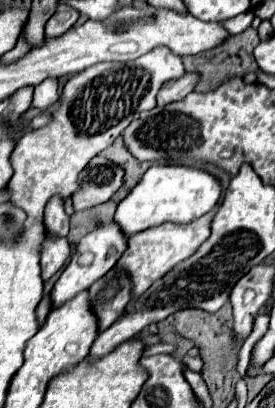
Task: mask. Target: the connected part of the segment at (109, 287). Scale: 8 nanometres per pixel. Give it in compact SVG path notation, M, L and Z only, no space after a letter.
M112 268L96 284L92 284L88 296L90 308L98 318L98 332L104 332L104 328L110 328L116 320L120 320L126 304L132 298L130 288L132 284L128 274L116 268Z

